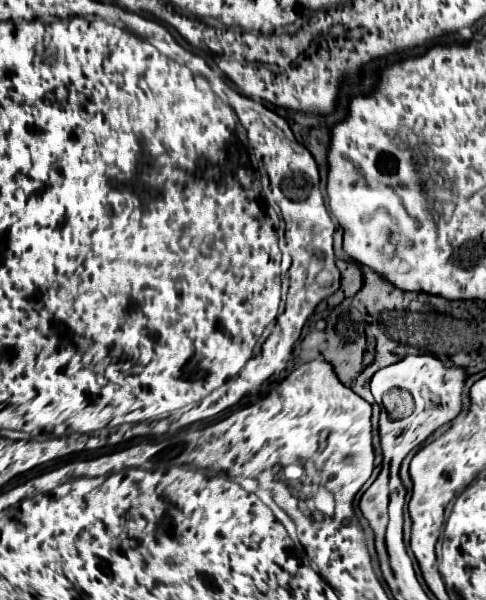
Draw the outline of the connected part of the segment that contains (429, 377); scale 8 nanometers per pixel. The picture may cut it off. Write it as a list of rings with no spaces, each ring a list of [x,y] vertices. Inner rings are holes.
[[[408,355],[402,361],[377,371],[370,380],[370,390],[375,401],[379,405],[383,404],[388,411],[390,419],[408,415],[408,409],[412,409],[412,399],[410,399],[410,393],[412,393],[415,401],[413,414],[394,423],[406,425],[406,433],[416,433],[416,447],[418,447],[432,431],[452,421],[460,413],[464,381],[466,381],[466,373],[462,369],[446,369],[442,361],[438,361],[432,355]],[[376,385],[382,385],[382,387],[376,387]]]

